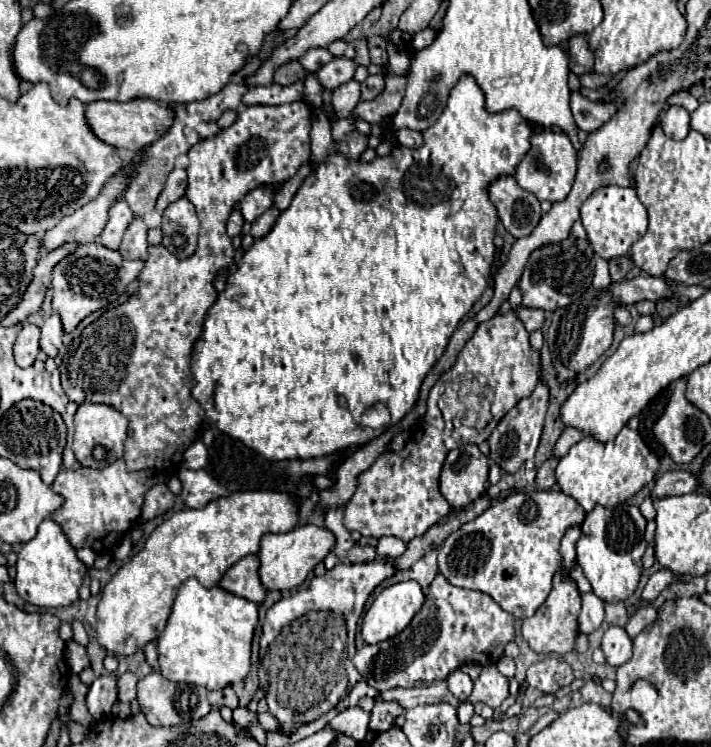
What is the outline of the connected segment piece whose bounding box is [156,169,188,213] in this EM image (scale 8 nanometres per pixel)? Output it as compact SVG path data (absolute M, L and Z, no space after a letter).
M174 169L174 171L168 175L166 185L164 185L164 189L162 189L162 193L160 193L158 201L156 201L156 211L158 211L158 213L164 213L164 209L166 209L170 203L174 203L176 199L184 197L186 179L188 179L188 177L186 177L186 171L184 171L184 169Z

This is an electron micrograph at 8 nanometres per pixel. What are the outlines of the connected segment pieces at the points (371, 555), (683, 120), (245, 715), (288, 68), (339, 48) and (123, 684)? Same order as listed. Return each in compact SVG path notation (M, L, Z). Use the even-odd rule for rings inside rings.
M356 543L348 553L350 563L368 563L368 561L374 561L374 559L376 559L376 551L370 545L358 545Z
M672 105L668 107L666 115L660 121L660 127L664 129L664 133L672 139L684 139L690 131L690 113L684 107Z
M236 707L234 709L234 721L242 727L246 727L250 721L256 721L256 713L248 711L248 709L242 709L242 707Z
M288 61L288 63L284 63L284 65L280 65L276 69L274 83L278 83L278 85L292 85L292 83L304 79L304 75L306 75L306 71L304 71L304 67L298 61Z
M332 41L328 47L326 47L334 57L348 57L352 59L352 46L344 41Z
M130 671L118 675L118 701L130 703L136 697L136 681L138 677Z

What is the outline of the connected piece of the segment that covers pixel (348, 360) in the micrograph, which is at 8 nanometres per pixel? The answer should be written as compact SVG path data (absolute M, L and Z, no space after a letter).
M464 75L456 83L444 111L446 113L442 113L432 127L422 131L424 145L418 149L394 145L390 155L376 157L370 163L350 161L340 151L330 153L326 163L314 167L312 173L304 179L290 207L280 213L272 231L262 237L262 241L254 241L254 245L244 253L238 269L228 277L226 291L218 293L216 303L206 313L202 333L192 349L192 373L196 379L192 395L200 401L208 419L212 419L222 433L242 441L246 447L258 451L272 461L312 459L326 457L354 445L364 445L370 439L378 437L382 433L380 429L360 425L362 413L374 403L388 405L392 423L398 423L414 407L422 379L444 353L460 319L468 315L472 305L482 297L484 289L488 287L496 253L494 231L498 225L498 211L490 201L488 187L498 177L516 173L516 167L520 159L528 153L530 139L534 135L534 129L530 129L528 121L520 117L520 113L514 109L494 115L488 113L484 109L484 97L480 95L480 87L468 75Z

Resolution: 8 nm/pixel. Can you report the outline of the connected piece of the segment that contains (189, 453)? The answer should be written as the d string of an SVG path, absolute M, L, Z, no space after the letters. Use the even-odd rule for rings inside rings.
M196 440L183 454L183 465L188 469L198 470L208 464L208 450L202 441Z

